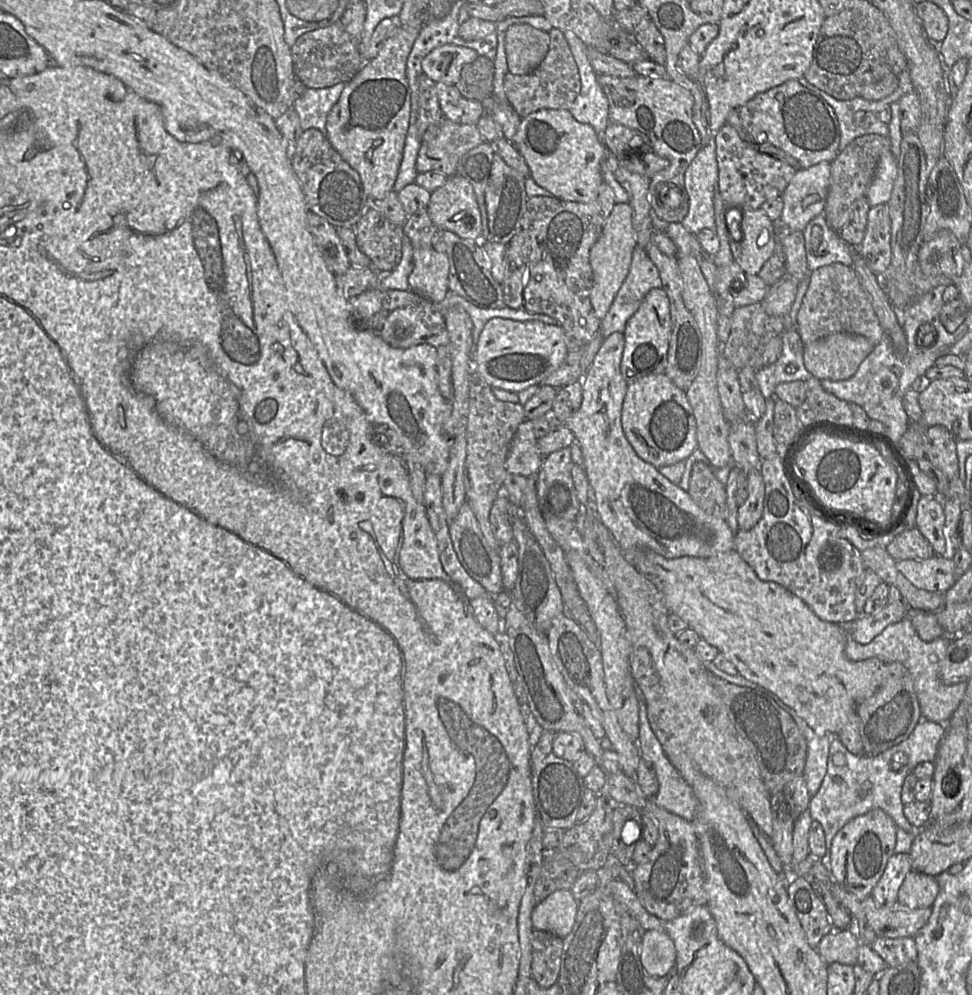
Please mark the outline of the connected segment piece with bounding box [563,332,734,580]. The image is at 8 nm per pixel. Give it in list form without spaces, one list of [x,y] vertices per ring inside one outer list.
[[[614,332],[603,340],[591,366],[581,379],[581,406],[563,424],[574,434],[575,441],[581,447],[582,466],[593,492],[598,518],[609,531],[624,559],[651,580],[654,567],[665,558],[709,558],[730,551],[734,547],[734,533],[724,519],[707,514],[687,491],[670,482],[656,467],[643,461],[627,440],[621,424],[623,401],[629,385],[620,369],[624,344],[624,335],[621,332]]]

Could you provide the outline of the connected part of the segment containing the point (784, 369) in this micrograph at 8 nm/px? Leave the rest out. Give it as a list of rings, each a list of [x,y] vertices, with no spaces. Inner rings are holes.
[[[787,329],[780,337],[782,350],[776,362],[758,370],[755,374],[759,389],[766,400],[773,396],[775,388],[780,383],[806,382],[812,377],[803,362],[805,345],[802,343],[802,351],[795,353],[789,345]]]

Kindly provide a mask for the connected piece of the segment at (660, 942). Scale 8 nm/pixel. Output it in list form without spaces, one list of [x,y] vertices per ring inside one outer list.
[[[663,929],[647,930],[643,934],[640,960],[650,976],[669,977],[676,965],[673,940]]]

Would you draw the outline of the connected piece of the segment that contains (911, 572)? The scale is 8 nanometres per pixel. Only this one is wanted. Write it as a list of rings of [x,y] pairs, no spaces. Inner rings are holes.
[[[935,555],[924,560],[898,560],[897,570],[916,588],[945,593],[956,581],[955,563],[949,556]]]

